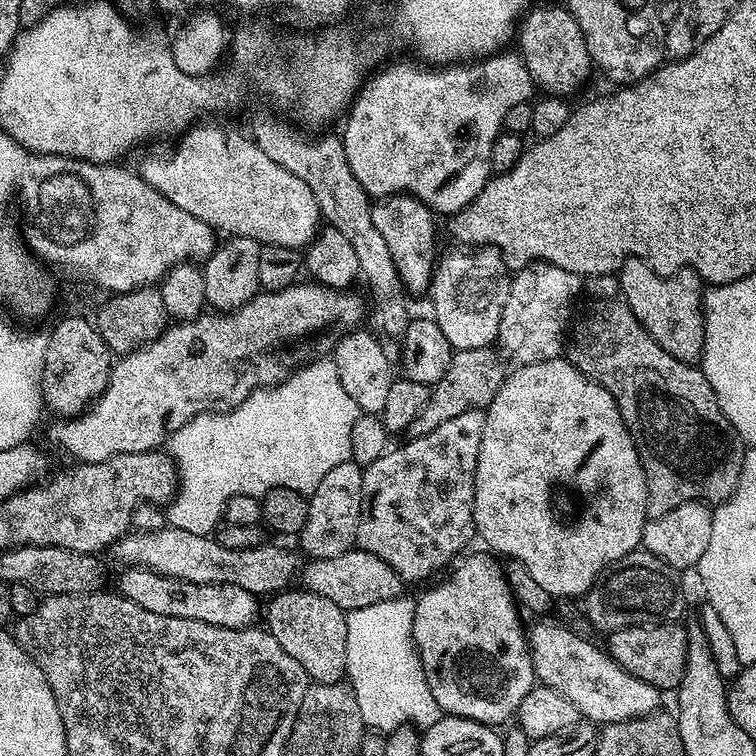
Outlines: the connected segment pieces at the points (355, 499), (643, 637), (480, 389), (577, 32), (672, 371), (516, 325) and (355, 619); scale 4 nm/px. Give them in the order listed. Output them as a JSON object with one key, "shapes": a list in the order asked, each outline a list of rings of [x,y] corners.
{"shapes":[[[[345,462],[334,466],[334,470],[330,470],[330,474],[322,478],[322,482],[318,482],[316,489],[310,493],[306,526],[298,537],[298,543],[301,544],[299,547],[305,557],[312,560],[325,560],[338,558],[338,554],[352,551],[356,544],[356,531],[360,521],[363,481],[361,465]]],[[[656,622],[651,626],[616,628],[607,633],[606,651],[624,671],[634,678],[661,690],[675,690],[680,687],[682,674],[686,670],[687,627],[682,623]]],[[[492,346],[453,351],[446,374],[431,389],[428,405],[424,407],[422,414],[418,414],[418,418],[414,418],[414,422],[408,427],[407,435],[412,438],[425,436],[430,434],[430,430],[442,426],[442,422],[458,418],[458,414],[487,409],[494,394],[498,394],[498,390],[504,384],[506,367],[504,368],[500,358],[502,359],[501,353]]],[[[544,4],[541,8],[529,7],[523,13],[518,24],[518,40],[520,36],[520,48],[518,55],[523,60],[526,70],[530,74],[533,85],[537,89],[541,88],[541,93],[559,98],[571,97],[571,92],[583,82],[588,76],[588,68],[593,67],[590,54],[586,50],[586,40],[582,38],[582,32],[574,17],[572,17],[567,7],[555,8],[552,4]]],[[[615,275],[591,277],[587,281],[586,292],[592,295],[593,304],[586,305],[584,313],[575,317],[570,328],[573,344],[567,345],[566,356],[583,376],[602,385],[614,398],[644,467],[649,517],[662,516],[678,506],[689,504],[691,500],[727,500],[740,481],[746,448],[732,429],[726,414],[722,414],[714,390],[703,371],[691,363],[674,358],[662,350],[654,338],[650,338],[638,318],[634,318],[634,310],[630,310],[621,296],[620,281]]],[[[536,264],[519,269],[511,282],[497,336],[503,353],[526,364],[557,359],[566,340],[561,334],[570,322],[570,302],[583,291],[583,277],[561,267]]],[[[401,594],[394,600],[374,602],[374,606],[362,606],[358,610],[347,613],[346,642],[344,643],[346,680],[351,684],[358,698],[358,710],[362,714],[365,729],[373,733],[396,734],[409,726],[423,730],[434,726],[434,722],[438,722],[442,715],[438,702],[434,702],[434,694],[430,694],[424,667],[416,644],[412,640],[416,606],[406,597],[407,595]]]]}

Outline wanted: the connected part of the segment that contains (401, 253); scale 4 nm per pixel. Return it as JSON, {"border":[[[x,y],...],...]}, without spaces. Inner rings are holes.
{"border":[[[401,194],[399,196],[385,196],[377,199],[372,205],[372,220],[374,227],[382,234],[383,241],[386,242],[387,249],[393,256],[393,264],[396,267],[396,272],[399,276],[399,283],[404,288],[408,287],[412,292],[429,291],[432,283],[432,273],[434,271],[434,261],[428,256],[428,251],[436,248],[436,220],[432,209],[425,206],[418,198]]]}

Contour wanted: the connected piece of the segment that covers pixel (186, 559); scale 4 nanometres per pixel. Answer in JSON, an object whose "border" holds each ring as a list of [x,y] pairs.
{"border":[[[171,526],[156,531],[129,531],[110,549],[121,560],[121,565],[148,568],[159,576],[178,578],[195,584],[229,584],[242,586],[258,598],[268,598],[278,592],[291,589],[302,572],[302,556],[299,551],[279,548],[276,544],[261,542],[246,550],[230,550],[211,535],[199,536]]]}

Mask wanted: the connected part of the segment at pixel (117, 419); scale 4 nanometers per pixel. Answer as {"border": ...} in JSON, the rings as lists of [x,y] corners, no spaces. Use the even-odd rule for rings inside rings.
{"border":[[[297,282],[295,284],[291,284],[290,287],[287,288],[286,290],[278,290],[277,292],[261,291],[250,302],[246,302],[246,306],[242,306],[241,308],[236,309],[235,312],[226,312],[223,314],[201,314],[201,315],[197,316],[196,319],[194,319],[194,320],[185,320],[183,322],[176,322],[176,323],[173,323],[171,326],[165,327],[164,331],[160,333],[160,336],[158,338],[154,338],[152,341],[150,341],[149,344],[143,344],[142,347],[135,348],[135,350],[133,352],[123,353],[123,355],[121,355],[119,357],[119,359],[117,359],[115,361],[115,363],[113,363],[112,373],[110,373],[108,376],[108,382],[107,382],[107,384],[104,385],[103,392],[101,392],[99,396],[95,397],[95,399],[93,399],[91,401],[90,406],[85,407],[83,409],[83,411],[81,411],[79,414],[73,415],[71,418],[61,419],[59,422],[56,422],[56,423],[60,423],[60,424],[54,425],[53,428],[49,430],[49,432],[48,432],[49,438],[52,439],[53,442],[56,443],[58,447],[65,448],[65,450],[68,451],[69,454],[73,456],[73,458],[74,458],[73,461],[83,462],[86,464],[97,464],[98,462],[102,462],[106,458],[110,458],[111,456],[117,456],[118,454],[138,454],[139,452],[151,452],[153,450],[159,449],[161,447],[161,445],[163,445],[163,444],[160,444],[163,442],[163,440],[165,443],[165,441],[167,441],[169,439],[169,437],[171,437],[172,433],[176,432],[182,426],[186,426],[186,422],[190,422],[196,416],[201,416],[201,414],[204,412],[211,412],[213,414],[223,414],[226,412],[231,412],[232,409],[238,407],[240,405],[240,403],[243,402],[247,396],[249,396],[250,393],[258,391],[259,388],[274,388],[274,387],[276,387],[277,384],[284,383],[284,381],[287,380],[288,377],[291,376],[293,372],[297,371],[298,366],[303,366],[309,362],[315,361],[317,359],[317,357],[320,356],[320,355],[318,355],[319,352],[324,352],[327,350],[327,348],[329,351],[329,349],[331,349],[333,347],[334,336],[331,336],[331,334],[328,332],[320,332],[323,330],[323,328],[332,327],[332,328],[344,328],[344,329],[340,329],[340,330],[352,330],[352,329],[355,329],[357,327],[357,325],[359,325],[356,323],[358,323],[359,320],[362,319],[364,316],[364,304],[362,301],[359,300],[358,297],[355,296],[355,294],[354,294],[355,291],[341,290],[338,288],[326,288],[326,287],[324,287],[324,285],[317,284],[315,282],[307,282],[308,284],[304,284],[304,283],[305,282]]]}

